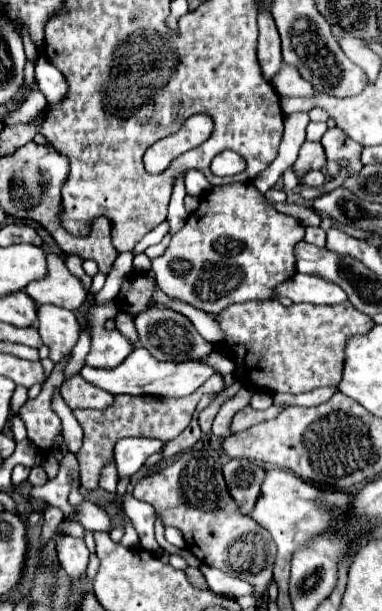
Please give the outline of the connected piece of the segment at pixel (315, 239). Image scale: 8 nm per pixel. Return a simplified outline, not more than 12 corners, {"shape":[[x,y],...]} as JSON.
{"shape":[[308,228],[304,240],[324,248],[326,232]]}

